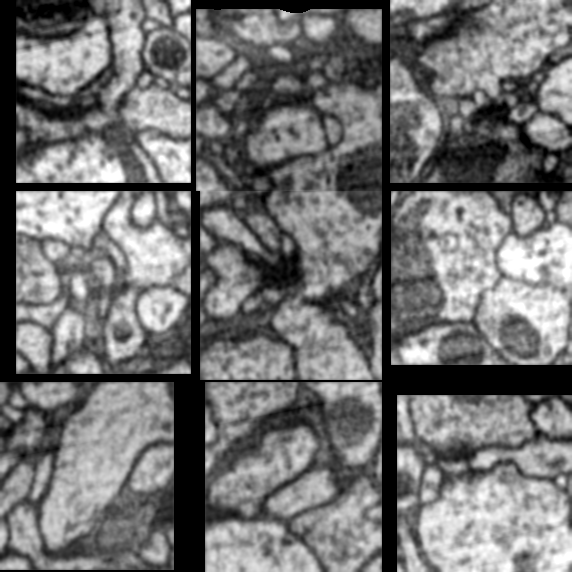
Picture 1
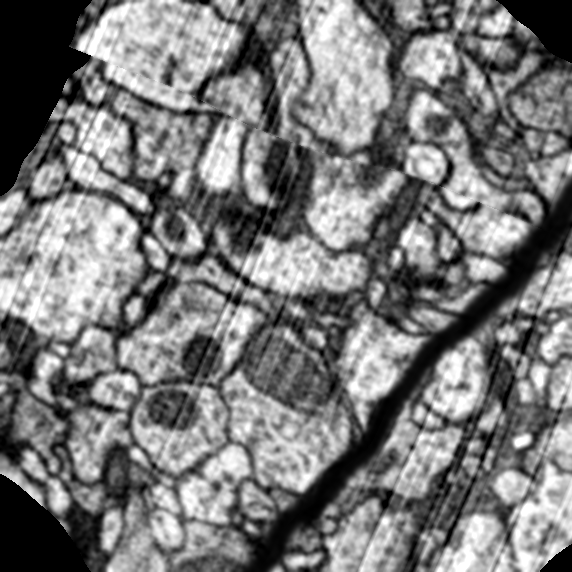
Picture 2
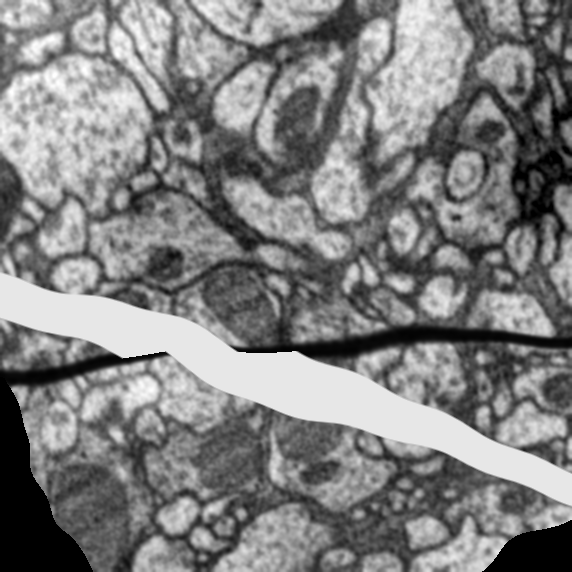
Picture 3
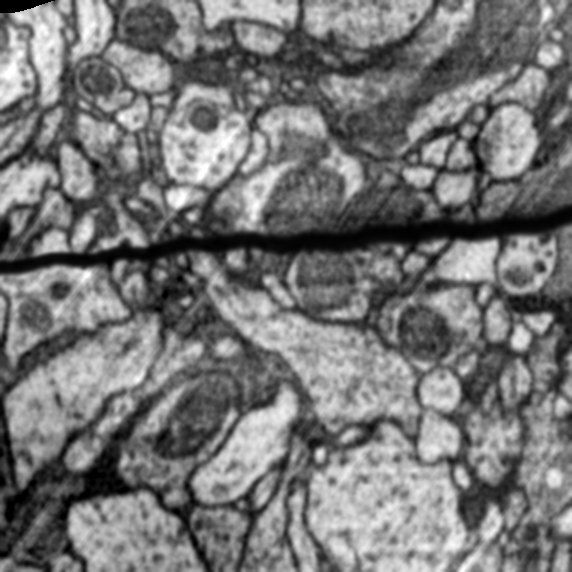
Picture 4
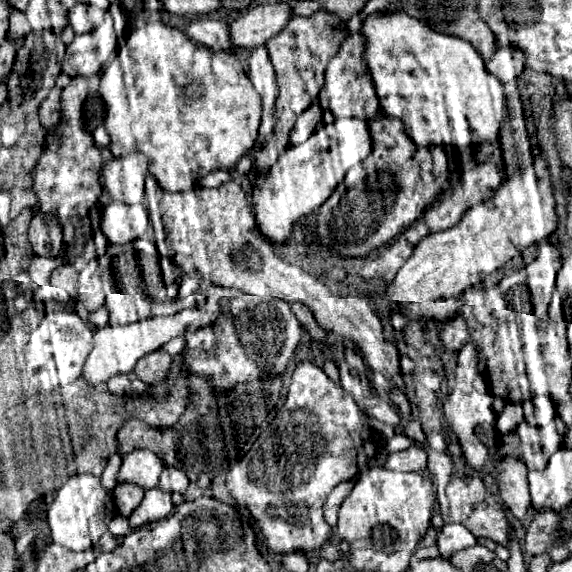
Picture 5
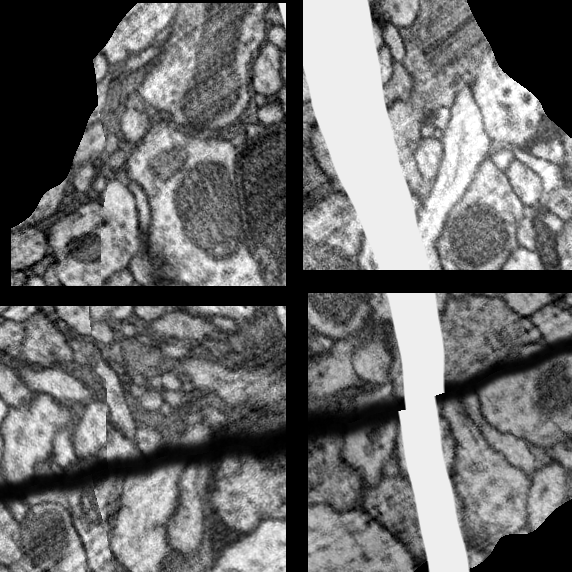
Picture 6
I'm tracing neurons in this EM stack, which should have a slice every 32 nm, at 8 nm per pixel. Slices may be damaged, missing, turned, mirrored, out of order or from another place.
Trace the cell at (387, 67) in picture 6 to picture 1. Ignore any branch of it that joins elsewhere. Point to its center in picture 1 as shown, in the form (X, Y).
(550, 132)

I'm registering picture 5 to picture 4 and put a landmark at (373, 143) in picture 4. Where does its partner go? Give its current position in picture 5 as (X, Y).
(216, 518)

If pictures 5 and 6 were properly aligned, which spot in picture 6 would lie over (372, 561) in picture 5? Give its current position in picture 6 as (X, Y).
(81, 221)

